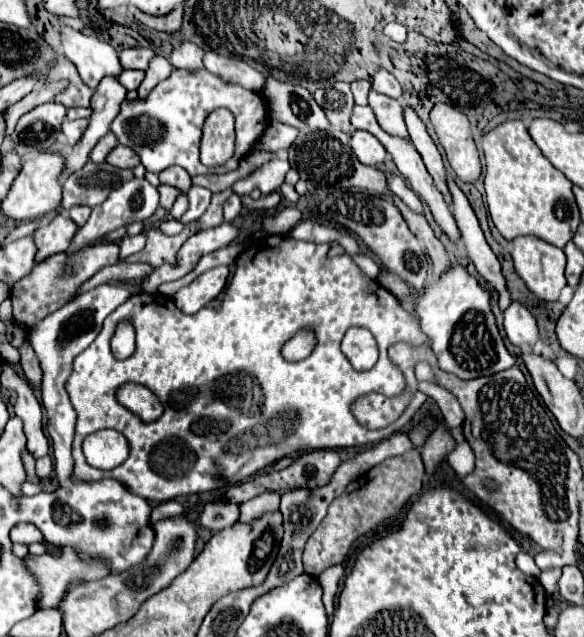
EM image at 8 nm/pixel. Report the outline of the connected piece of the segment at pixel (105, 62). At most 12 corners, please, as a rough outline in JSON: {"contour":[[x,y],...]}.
{"contour":[[61,27],[61,51],[95,89],[123,71],[111,43]]}

